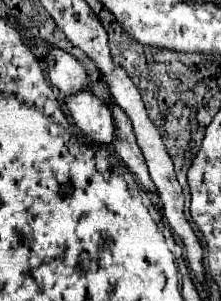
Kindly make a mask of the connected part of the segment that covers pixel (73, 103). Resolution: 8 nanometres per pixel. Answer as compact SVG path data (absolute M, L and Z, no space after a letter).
M84 90L74 96L66 96L66 108L74 118L76 126L100 144L112 144L116 138L116 126L110 108L96 98L92 92Z

